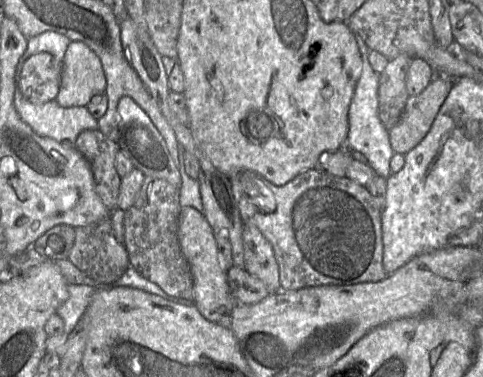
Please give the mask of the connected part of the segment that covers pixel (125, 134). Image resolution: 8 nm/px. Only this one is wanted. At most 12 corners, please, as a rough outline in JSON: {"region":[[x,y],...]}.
{"region":[[117,106],[117,145],[145,176],[176,188],[181,175],[150,117]]}

